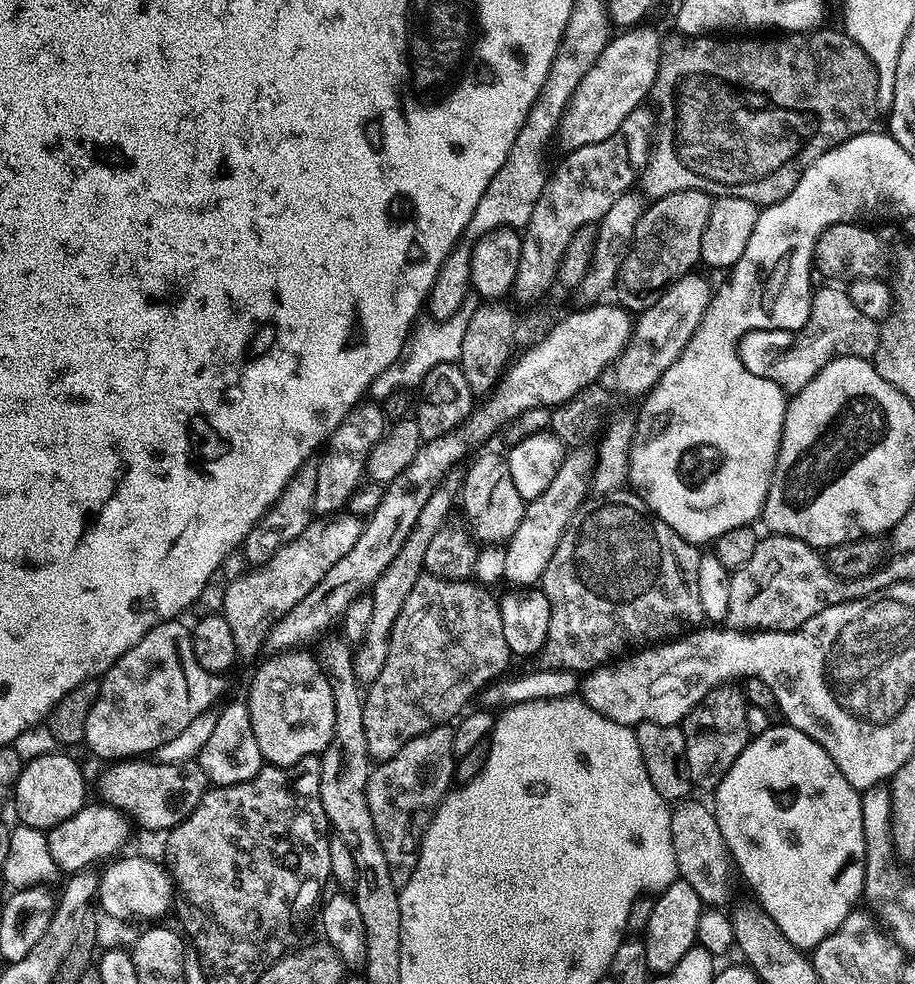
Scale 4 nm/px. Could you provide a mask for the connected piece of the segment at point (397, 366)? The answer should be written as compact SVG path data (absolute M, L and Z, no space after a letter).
M475 295L467 296L453 316L443 321L444 328L436 328L436 321L425 320L426 322L417 323L411 332L409 332L406 343L403 344L402 352L386 368L378 378L371 383L369 395L376 402L383 402L389 396L401 392L408 392L419 389L422 381L425 380L426 374L440 363L455 364L462 354L462 334L466 334L466 326L470 318L476 312L478 300Z

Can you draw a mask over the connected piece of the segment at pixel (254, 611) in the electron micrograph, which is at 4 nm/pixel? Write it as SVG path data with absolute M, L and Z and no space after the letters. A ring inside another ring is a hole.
M351 514L313 519L312 523L306 526L306 530L302 530L298 538L294 538L282 550L278 550L278 554L274 554L270 562L248 570L245 576L240 576L237 580L227 581L222 615L226 622L230 622L230 630L234 630L234 642L241 657L256 656L262 652L269 628L294 606L298 606L298 602L302 602L302 598L306 598L306 594L310 594L310 590L314 590L314 586L318 586L322 578L326 578L326 570L330 570L330 566L336 565L341 558L346 558L346 553L354 547L354 542L358 542L363 529L361 517Z

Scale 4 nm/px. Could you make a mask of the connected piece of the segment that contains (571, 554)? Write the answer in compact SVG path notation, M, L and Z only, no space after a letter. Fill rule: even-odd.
M635 491L610 492L603 498L596 498L596 501L590 504L581 507L580 511L572 516L572 520L558 542L558 550L554 550L554 558L550 558L550 566L546 566L542 581L542 591L550 602L550 626L548 641L544 643L542 653L543 663L550 668L569 668L577 674L587 674L593 668L599 668L600 665L607 664L633 650L667 642L705 623L702 601L698 599L698 562L702 555L701 549L688 540L683 540L674 530L670 530L670 526L666 526L666 522L659 520Z

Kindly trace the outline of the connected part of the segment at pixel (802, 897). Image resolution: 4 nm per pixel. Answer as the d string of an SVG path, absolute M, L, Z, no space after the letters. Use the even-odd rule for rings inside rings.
M765 735L752 736L742 750L742 754L738 754L734 766L730 766L730 770L726 770L726 778L722 778L722 782L714 789L716 821L720 824L722 838L726 842L728 853L732 855L735 871L739 875L741 872L745 882L752 887L752 892L756 895L757 902L760 903L757 905L774 921L778 930L782 930L782 934L786 934L786 938L795 948L811 950L818 946L818 942L822 942L822 938L826 938L831 932L838 930L838 926L842 926L846 914L850 914L857 907L856 899L858 901L861 899L864 890L866 838L862 834L862 810L858 807L858 789L850 786L846 782L846 778L840 776L839 770L833 765L830 754L826 754L822 750L822 746L811 742L772 744L767 740Z

